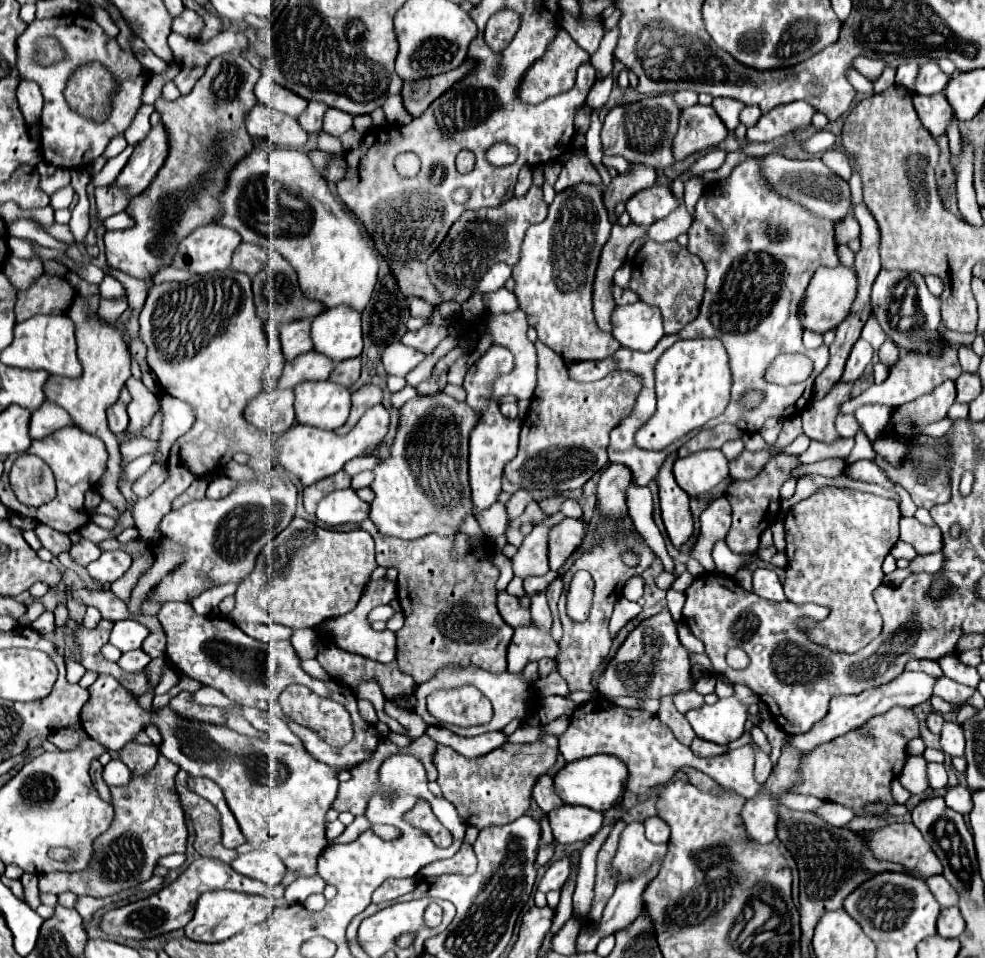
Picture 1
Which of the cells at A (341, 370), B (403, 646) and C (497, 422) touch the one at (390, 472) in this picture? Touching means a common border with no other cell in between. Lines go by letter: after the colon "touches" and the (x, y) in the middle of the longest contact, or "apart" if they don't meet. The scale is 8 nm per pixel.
A: apart
B: touches (405, 539)
C: touches (467, 465)

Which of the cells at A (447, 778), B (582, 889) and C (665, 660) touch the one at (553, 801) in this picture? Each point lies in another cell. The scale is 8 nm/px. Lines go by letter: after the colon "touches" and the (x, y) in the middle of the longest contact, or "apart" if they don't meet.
A: touches (534, 785)
B: apart
C: apart

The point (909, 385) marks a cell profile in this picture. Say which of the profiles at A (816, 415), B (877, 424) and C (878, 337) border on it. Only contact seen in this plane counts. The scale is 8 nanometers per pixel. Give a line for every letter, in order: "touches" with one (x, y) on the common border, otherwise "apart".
A: touches (842, 404)
B: touches (874, 403)
C: apart

